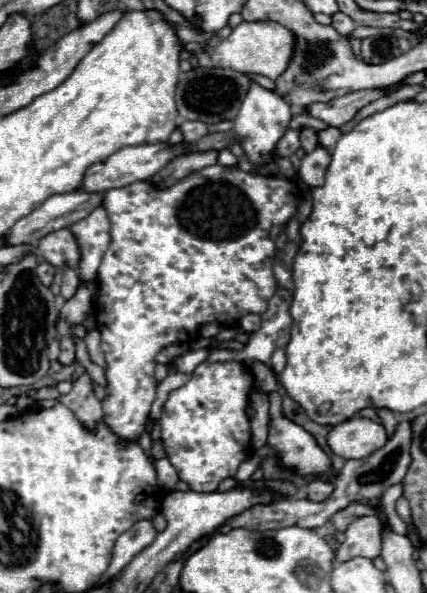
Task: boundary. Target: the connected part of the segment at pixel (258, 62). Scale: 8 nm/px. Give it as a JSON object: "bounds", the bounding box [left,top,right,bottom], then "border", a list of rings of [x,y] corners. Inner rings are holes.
{"bounds":[211,21,295,79],"border":[[[243,21],[239,23],[233,33],[223,39],[213,51],[211,51],[211,61],[215,67],[227,67],[239,73],[249,73],[249,75],[265,75],[269,79],[277,79],[291,61],[293,49],[295,49],[295,33],[281,23],[275,21]]]}

